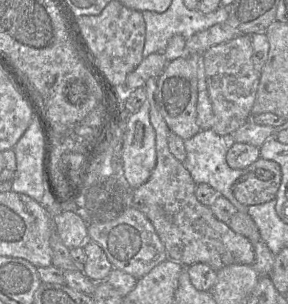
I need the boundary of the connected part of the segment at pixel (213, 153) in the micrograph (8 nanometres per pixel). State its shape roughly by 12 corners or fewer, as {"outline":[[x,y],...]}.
{"outline":[[212,129],[184,140],[183,165],[241,213],[233,194],[245,169],[232,169],[224,139]]}

